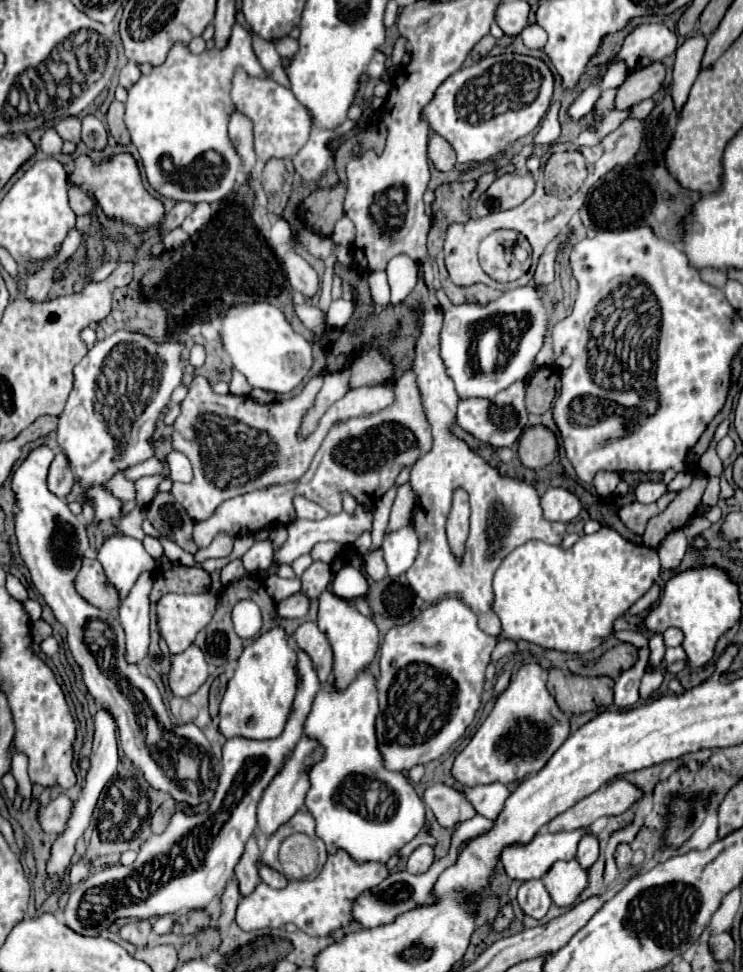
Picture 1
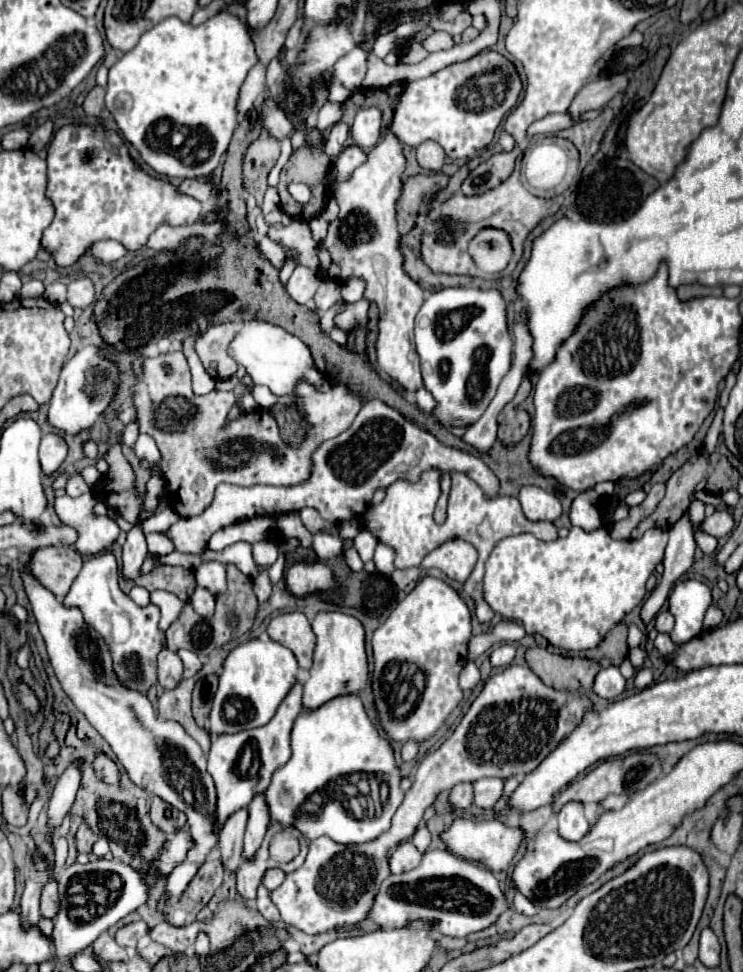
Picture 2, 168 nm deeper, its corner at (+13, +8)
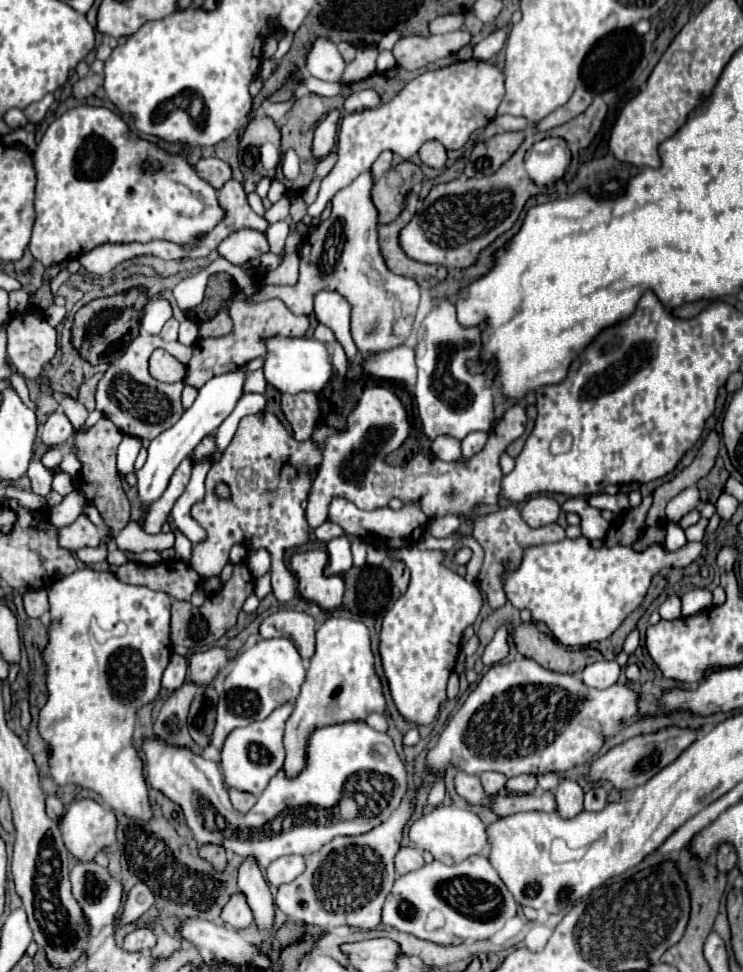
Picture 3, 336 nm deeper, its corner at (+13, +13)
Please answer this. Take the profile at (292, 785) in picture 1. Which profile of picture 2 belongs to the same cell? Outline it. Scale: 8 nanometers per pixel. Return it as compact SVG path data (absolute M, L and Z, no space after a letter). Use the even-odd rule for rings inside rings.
M263 795L255 797L249 805L249 823L245 831L245 847L243 847L243 859L249 861L255 857L257 849L261 847L261 841L265 837L269 819L267 819L267 805L263 803Z

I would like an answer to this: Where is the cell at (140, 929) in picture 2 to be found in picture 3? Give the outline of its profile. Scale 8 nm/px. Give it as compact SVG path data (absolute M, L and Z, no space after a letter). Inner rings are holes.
M135 928L125 936L125 942L123 942L123 948L129 952L149 950L153 946L155 946L155 934L149 928Z

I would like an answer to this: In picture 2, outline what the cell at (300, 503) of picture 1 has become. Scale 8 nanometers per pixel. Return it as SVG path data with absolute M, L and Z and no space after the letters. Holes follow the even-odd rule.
M305 507L303 511L299 511L299 517L303 521L303 525L315 535L315 533L321 533L325 529L325 521L321 519L321 515L315 511L315 509L309 509Z

